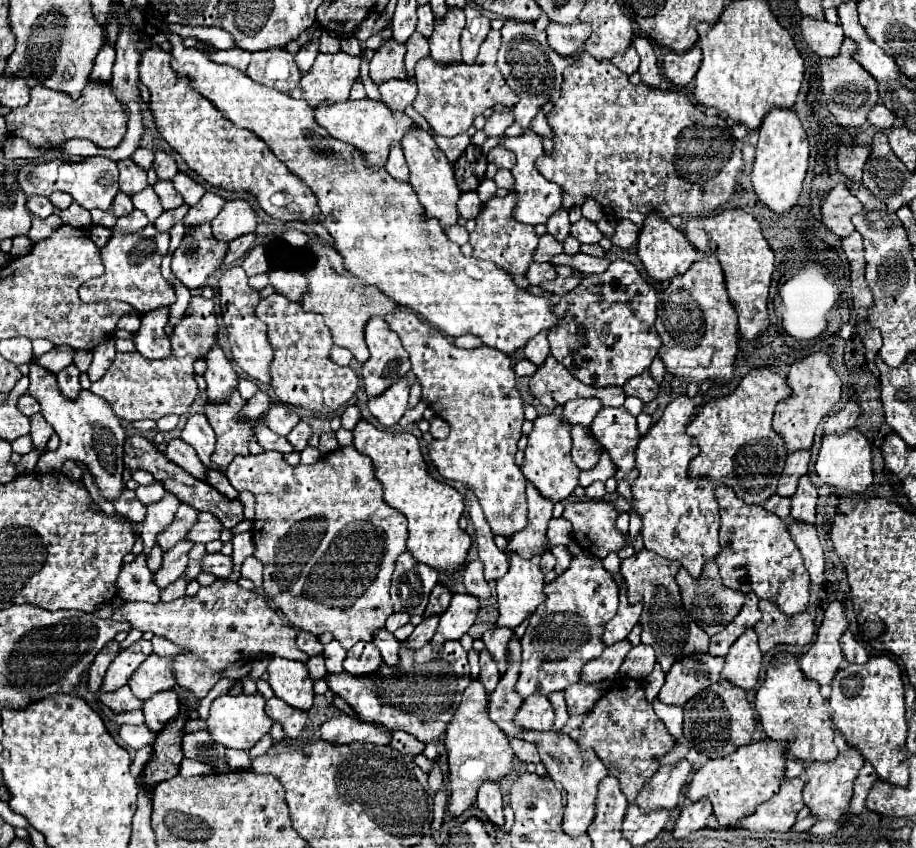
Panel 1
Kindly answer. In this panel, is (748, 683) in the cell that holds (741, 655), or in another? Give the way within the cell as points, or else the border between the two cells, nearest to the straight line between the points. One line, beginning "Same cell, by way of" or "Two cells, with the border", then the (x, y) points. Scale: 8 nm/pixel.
Same cell, by way of (745, 669)

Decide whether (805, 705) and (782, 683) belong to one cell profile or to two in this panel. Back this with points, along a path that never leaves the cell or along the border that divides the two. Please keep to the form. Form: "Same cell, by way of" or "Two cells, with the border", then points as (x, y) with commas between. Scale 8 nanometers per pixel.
Same cell, by way of (793, 693)

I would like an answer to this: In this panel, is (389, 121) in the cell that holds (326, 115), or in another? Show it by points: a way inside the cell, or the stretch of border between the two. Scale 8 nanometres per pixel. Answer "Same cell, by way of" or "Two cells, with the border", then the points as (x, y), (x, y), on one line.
Same cell, by way of (358, 115)

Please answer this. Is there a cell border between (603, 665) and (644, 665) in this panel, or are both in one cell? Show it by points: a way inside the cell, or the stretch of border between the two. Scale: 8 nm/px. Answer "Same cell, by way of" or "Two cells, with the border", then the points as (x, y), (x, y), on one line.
Two cells, with the border (619, 675), (619, 669), (621, 668), (622, 662), (624, 662), (624, 658), (626, 658), (628, 652), (630, 652), (630, 650), (633, 647)

